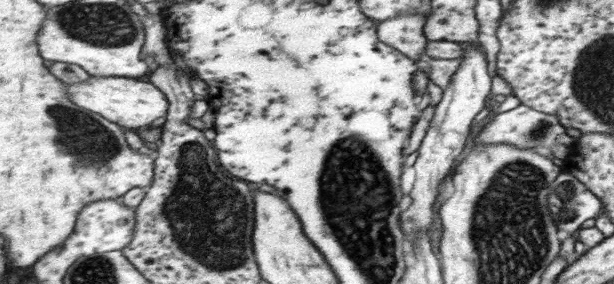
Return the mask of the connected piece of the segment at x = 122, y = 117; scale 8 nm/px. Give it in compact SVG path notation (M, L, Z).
M92 76L86 82L67 84L70 98L82 108L102 115L110 122L115 122L125 129L136 130L150 126L158 118L164 118L169 113L169 98L146 79L134 79L118 76Z

